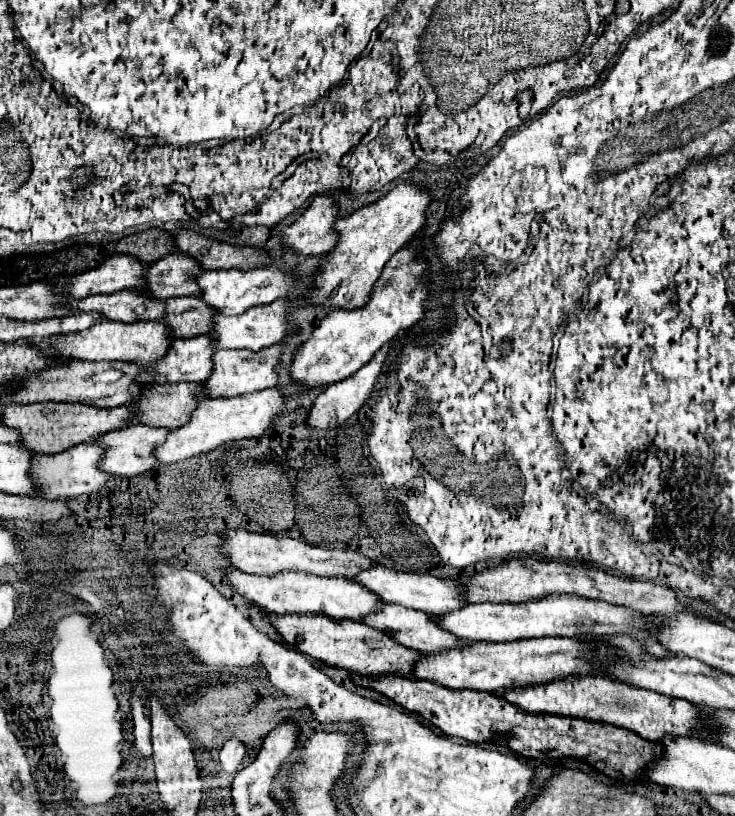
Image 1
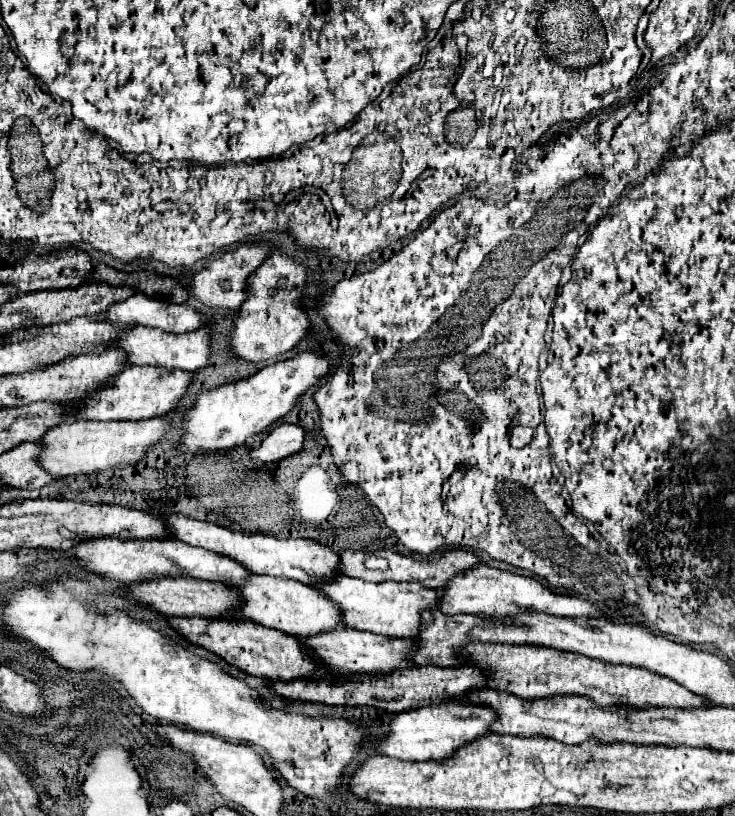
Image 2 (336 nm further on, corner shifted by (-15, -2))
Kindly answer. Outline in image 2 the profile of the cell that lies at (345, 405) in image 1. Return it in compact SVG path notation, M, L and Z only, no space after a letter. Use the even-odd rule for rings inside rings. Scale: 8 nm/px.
M280 424L268 434L268 438L262 440L258 448L252 450L250 460L254 464L266 466L266 464L272 464L296 454L302 448L302 444L304 444L304 430L300 426Z

